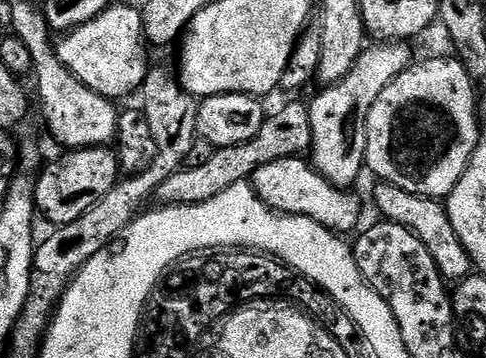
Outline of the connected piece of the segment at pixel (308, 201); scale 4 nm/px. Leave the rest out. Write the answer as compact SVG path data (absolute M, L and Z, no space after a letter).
M306 158L282 159L269 165L261 165L261 169L257 169L249 182L259 194L259 200L276 213L309 217L336 233L354 232L360 226L359 199L351 195L355 193L336 187L320 171L316 171Z

